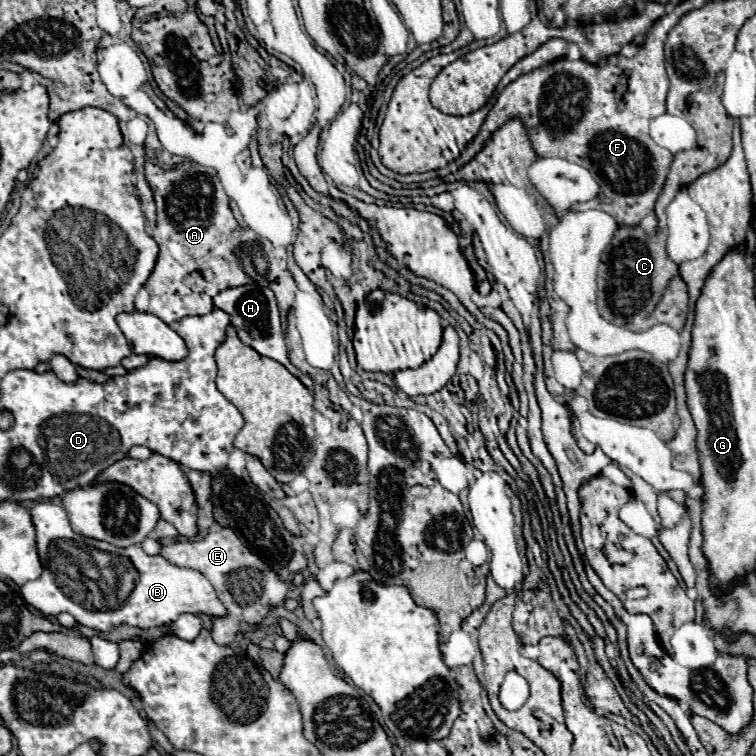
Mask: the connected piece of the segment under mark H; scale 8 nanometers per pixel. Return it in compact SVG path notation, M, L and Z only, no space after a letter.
M248 284L248 286L238 286L238 288L228 288L222 290L216 298L214 298L214 306L228 312L230 314L230 322L238 332L238 338L254 348L260 356L272 358L276 362L280 362L282 366L288 368L290 374L294 374L308 390L314 390L314 382L310 376L304 376L296 366L290 364L288 360L288 348L286 348L286 340L284 340L284 332L280 328L280 318L278 318L278 308L274 302L274 294L268 288L260 288L256 284Z

